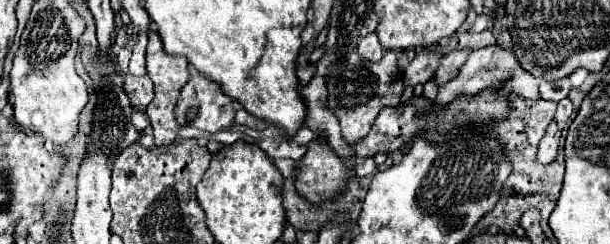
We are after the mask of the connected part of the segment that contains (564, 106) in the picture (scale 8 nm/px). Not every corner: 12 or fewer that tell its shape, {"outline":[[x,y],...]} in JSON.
{"outline":[[558,101],[554,119],[566,123],[572,115],[572,101]]}

